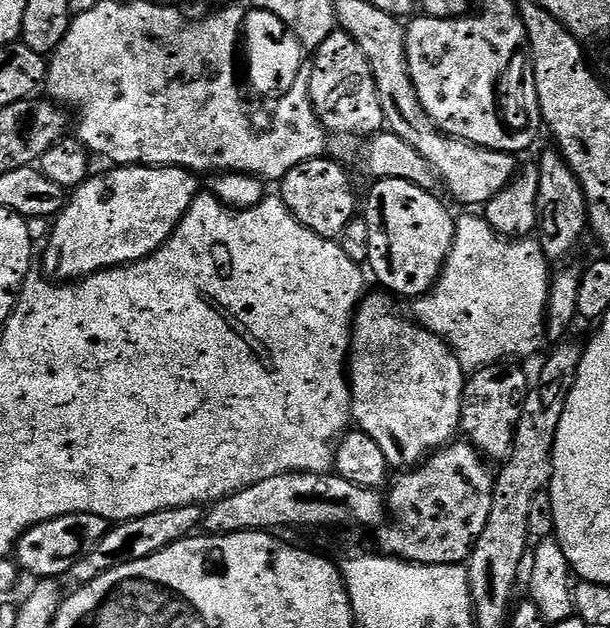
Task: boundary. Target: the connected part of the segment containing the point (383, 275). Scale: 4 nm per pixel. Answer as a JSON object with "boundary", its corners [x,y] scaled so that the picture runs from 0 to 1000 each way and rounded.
{"boundary":[[[616,285],[613,291],[615,295],[602,306],[602,339],[598,339],[605,360],[605,404],[602,406],[605,433],[608,427],[610,436],[630,452],[623,454],[649,473],[695,471],[713,457],[713,451],[726,435],[733,406],[738,404],[746,384],[748,346],[744,342],[739,346],[738,334],[711,312],[715,309],[711,304],[677,296],[677,290]]]}

